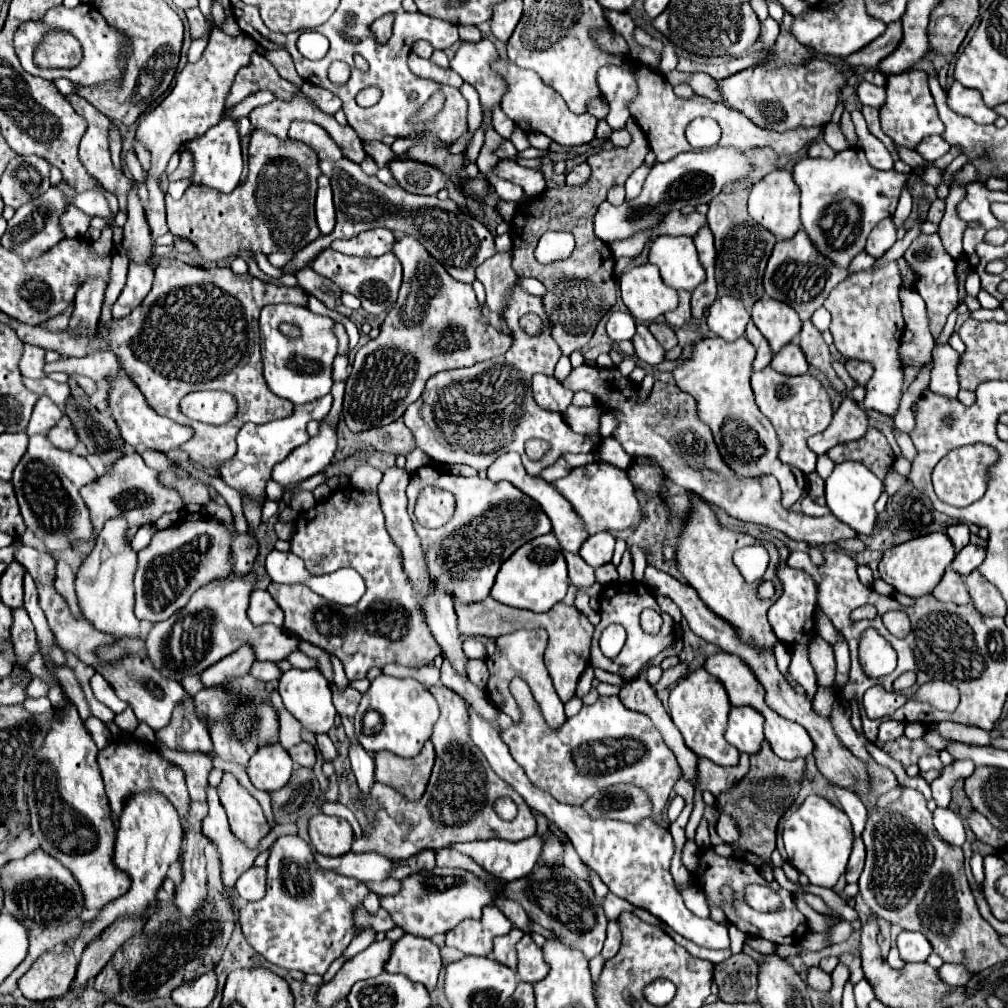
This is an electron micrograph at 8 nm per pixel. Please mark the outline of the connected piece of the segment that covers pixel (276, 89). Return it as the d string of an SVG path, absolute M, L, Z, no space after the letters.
M253 52L251 62L237 72L225 106L231 108L257 90L271 90L275 98L281 98L281 100L291 100L299 92L299 88L295 88L293 84L289 84L277 74L277 70L269 60Z

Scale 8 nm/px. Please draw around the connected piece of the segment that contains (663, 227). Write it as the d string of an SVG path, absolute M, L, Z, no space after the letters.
M671 210L665 214L665 218L661 220L659 234L669 234L669 236L693 236L703 224L707 224L705 216L699 212L691 212L691 214L681 214L679 210Z

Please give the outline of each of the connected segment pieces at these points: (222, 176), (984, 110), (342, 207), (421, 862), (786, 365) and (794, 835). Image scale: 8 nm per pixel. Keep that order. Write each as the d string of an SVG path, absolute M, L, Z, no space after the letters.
M221 120L217 126L209 128L205 136L187 142L187 148L195 156L193 184L203 184L219 192L231 192L239 184L241 170L243 170L243 158L241 158L241 146L239 146L239 134L237 134L235 122Z
M957 80L947 90L947 104L955 114L967 116L975 124L993 124L997 120L995 110L991 110L989 106L983 104L981 94L977 90L973 90L973 88L963 86Z
M294 120L288 131L289 138L301 140L307 146L311 146L319 156L319 168L325 176L329 176L335 196L335 210L337 210L337 226L331 234L319 236L309 244L309 248L303 248L295 254L293 262L285 266L285 272L297 272L299 268L309 266L309 260L321 248L327 248L337 238L355 238L363 230L373 228L387 228L395 232L403 232L409 236L415 236L425 250L439 260L445 270L459 282L473 282L475 280L475 268L491 258L495 254L495 244L491 232L475 220L471 214L463 212L453 200L439 200L437 196L419 196L409 194L401 186L387 186L379 182L375 176L367 176L359 164L347 160L339 146L331 140L331 136L317 124L310 121Z
M433 850L419 852L417 854L417 868L419 870L433 870L435 868L435 852Z
M793 342L793 344L787 344L785 348L781 348L781 352L777 352L773 356L771 368L779 374L785 374L785 376L801 376L809 370L809 364L807 364L803 352Z
M807 796L797 812L793 812L783 828L783 840L789 864L809 878L811 884L833 888L845 872L851 848L853 828L849 816L823 796Z

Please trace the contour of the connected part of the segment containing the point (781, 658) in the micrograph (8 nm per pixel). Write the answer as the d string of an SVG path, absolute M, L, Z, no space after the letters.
M777 640L773 652L779 671L783 674L786 674L791 661L791 653L789 648L784 643Z

